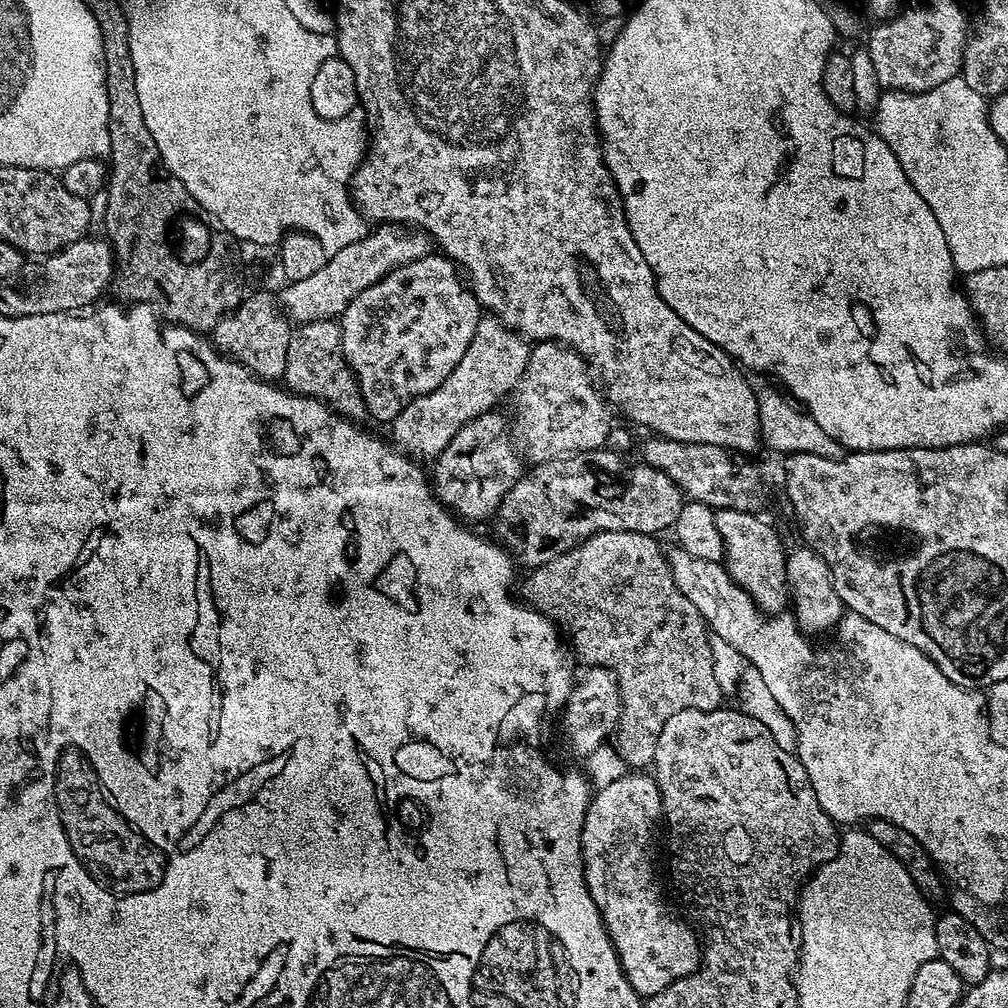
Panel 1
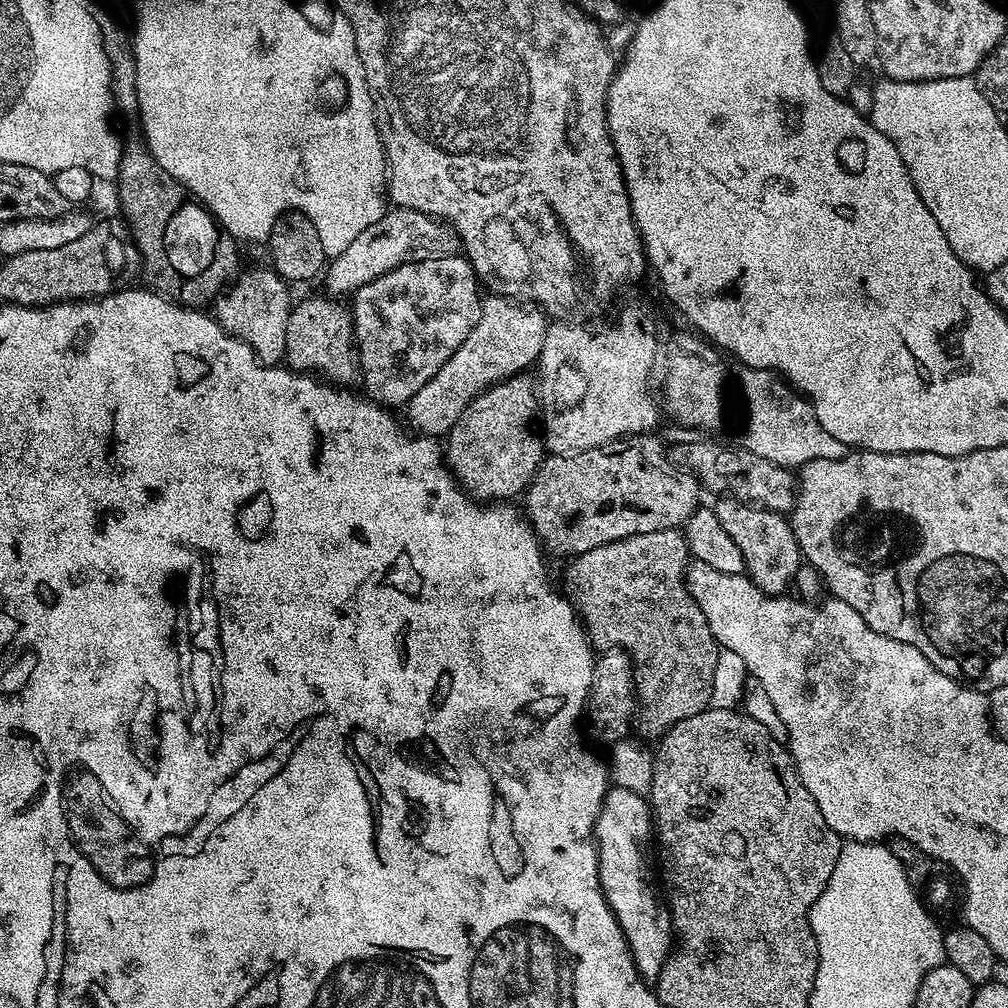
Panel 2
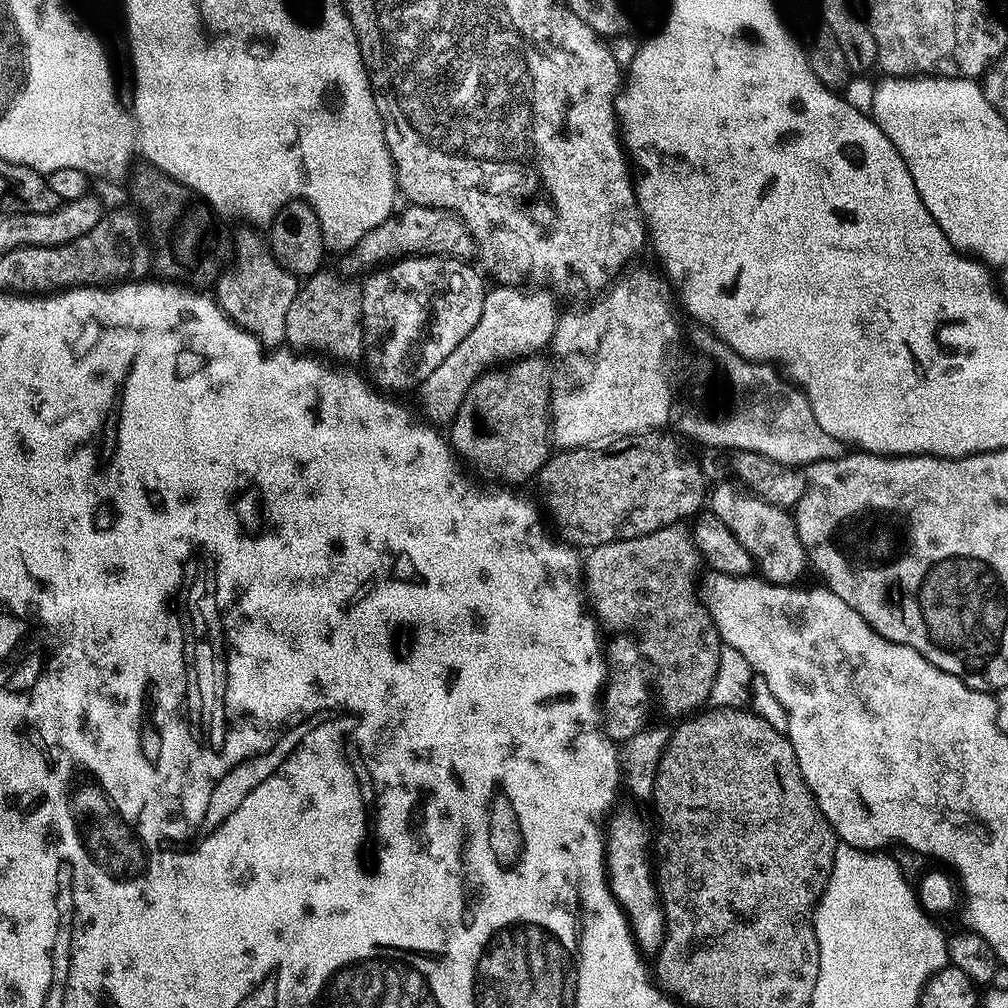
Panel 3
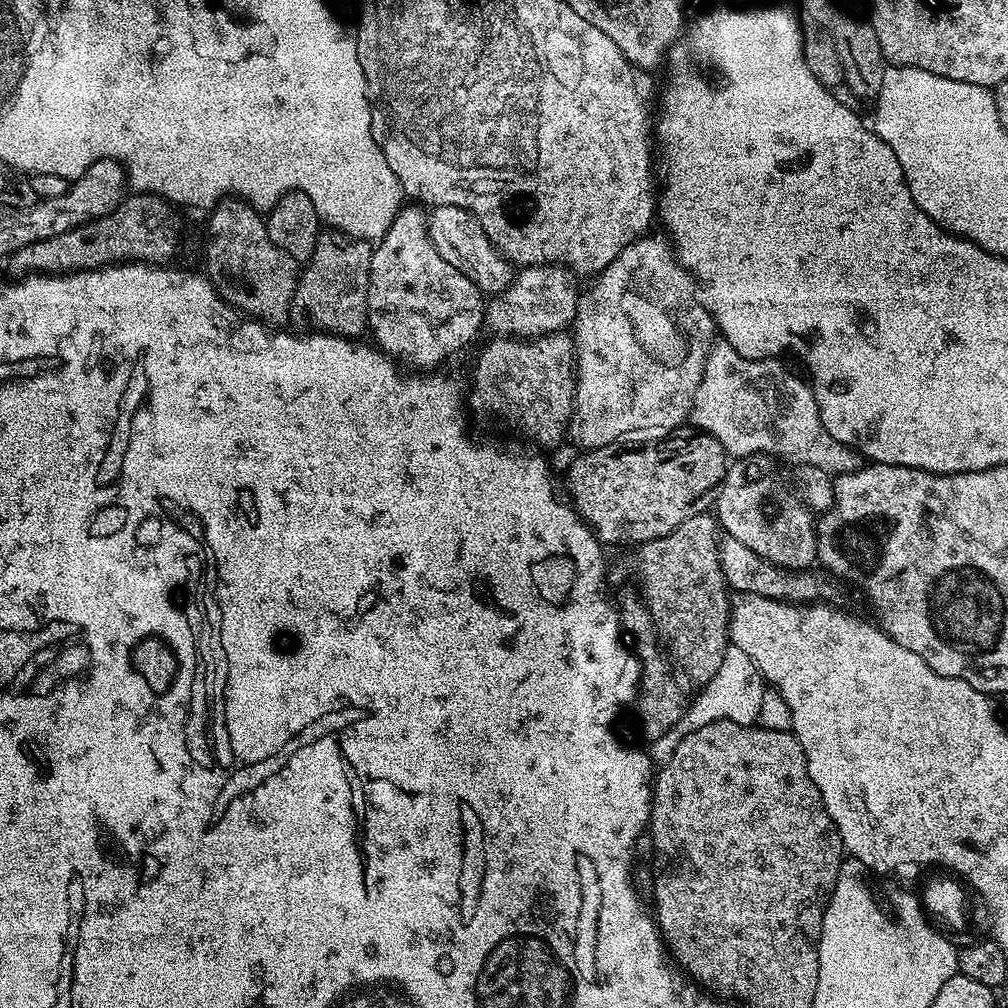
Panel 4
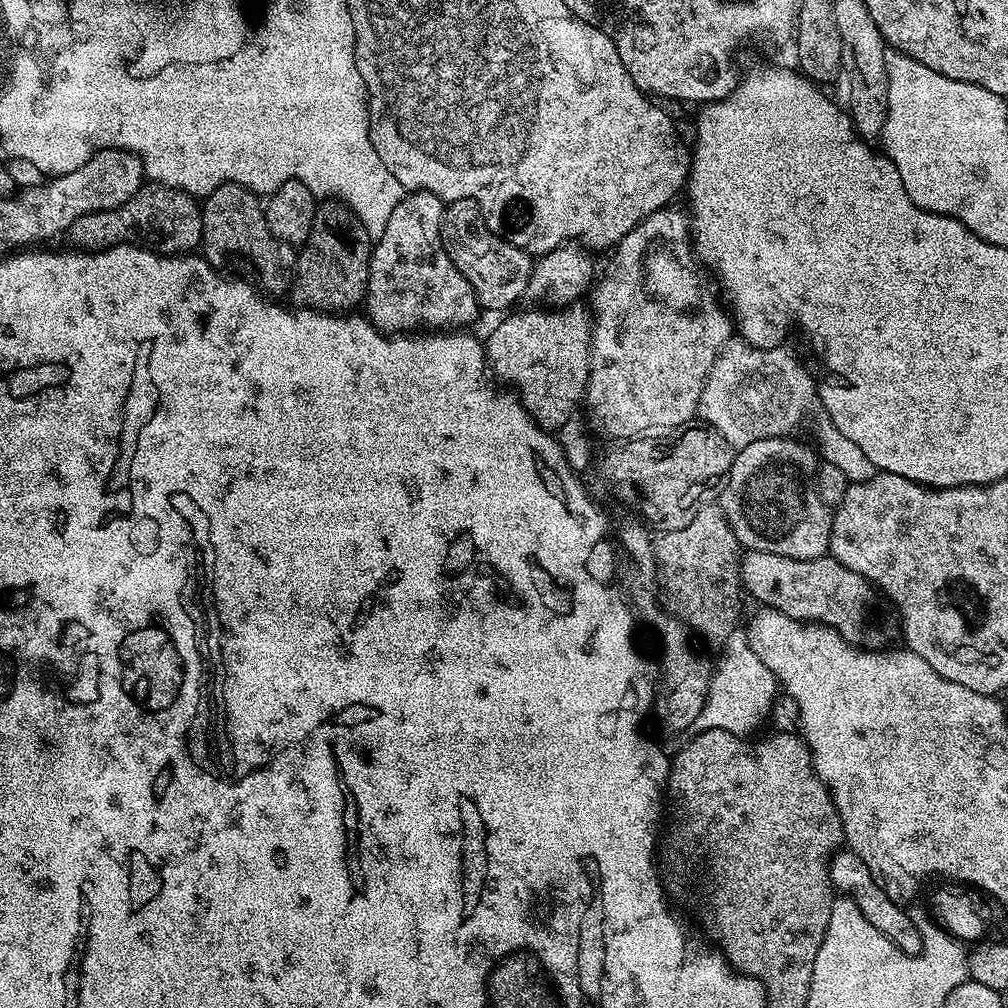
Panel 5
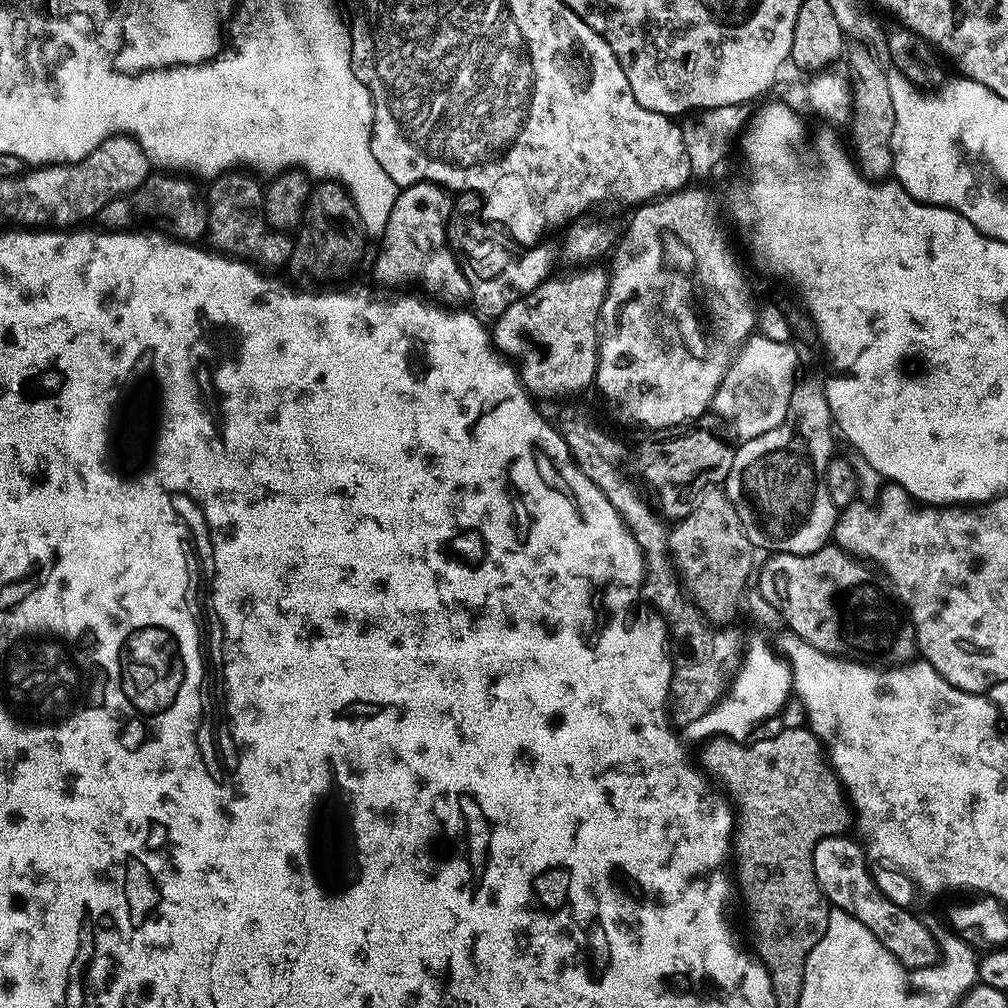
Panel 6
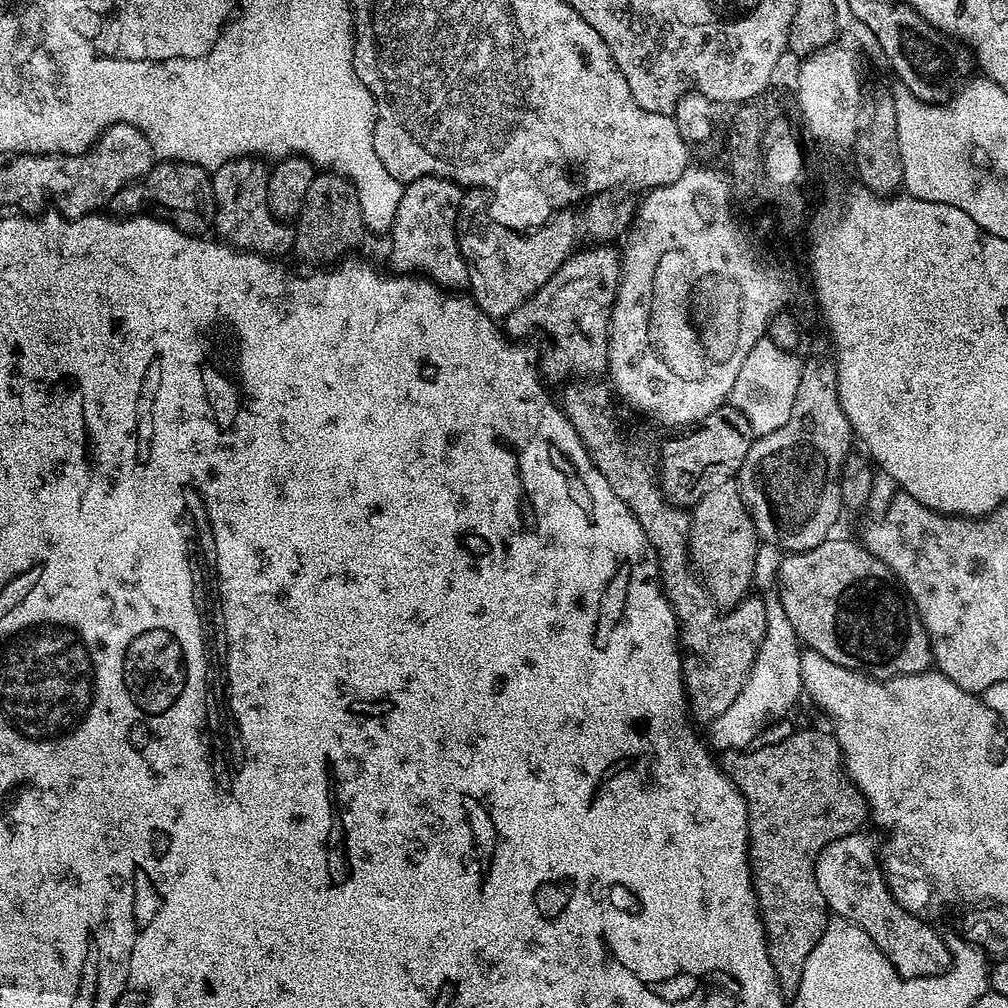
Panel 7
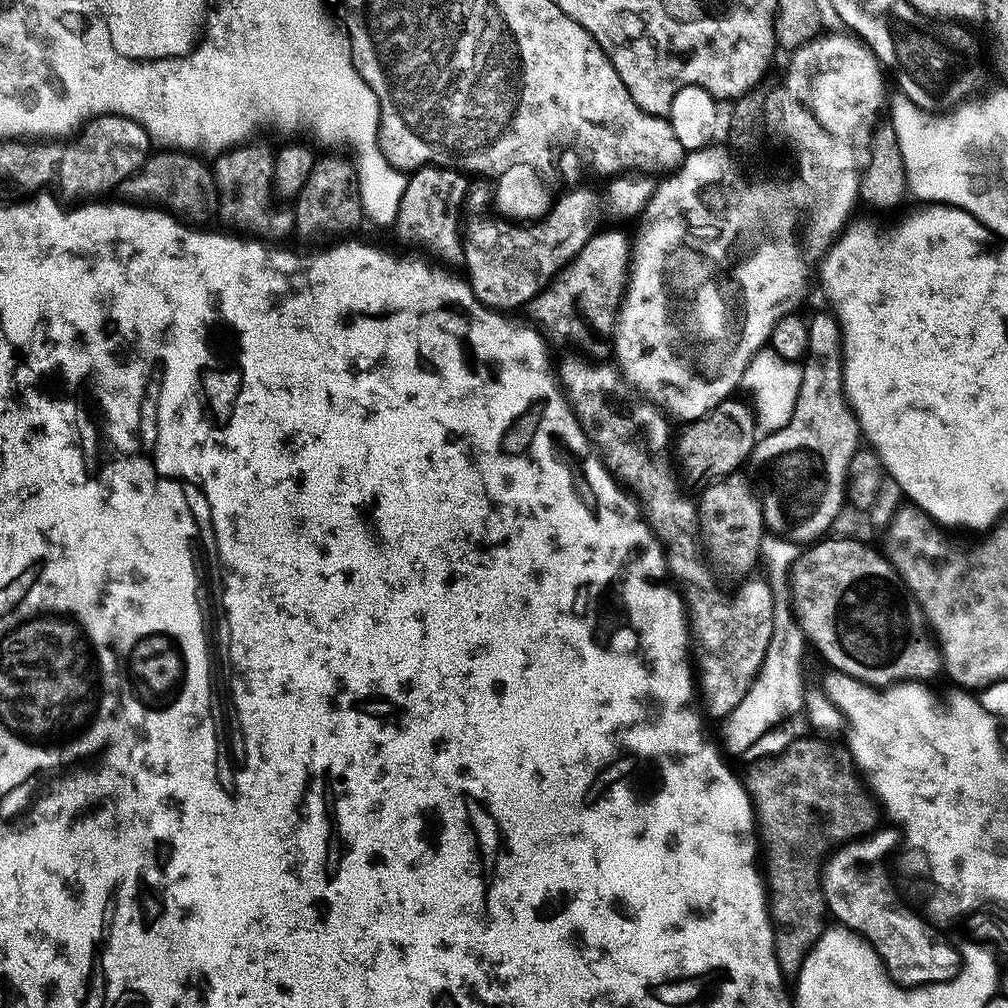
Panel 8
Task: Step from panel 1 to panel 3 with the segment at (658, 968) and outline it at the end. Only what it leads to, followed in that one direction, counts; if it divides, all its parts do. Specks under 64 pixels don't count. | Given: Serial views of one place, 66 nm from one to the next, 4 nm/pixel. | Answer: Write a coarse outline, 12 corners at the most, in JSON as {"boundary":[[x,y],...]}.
{"boundary":[[611,819],[608,884],[644,954],[659,952],[664,912],[650,832]]}

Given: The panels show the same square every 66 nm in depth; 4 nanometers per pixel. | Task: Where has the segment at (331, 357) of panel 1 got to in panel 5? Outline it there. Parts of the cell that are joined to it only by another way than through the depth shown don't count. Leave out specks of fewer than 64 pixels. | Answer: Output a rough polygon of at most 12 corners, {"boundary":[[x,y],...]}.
{"boundary":[[317,203],[290,296],[348,314],[368,294],[374,238],[347,206]]}

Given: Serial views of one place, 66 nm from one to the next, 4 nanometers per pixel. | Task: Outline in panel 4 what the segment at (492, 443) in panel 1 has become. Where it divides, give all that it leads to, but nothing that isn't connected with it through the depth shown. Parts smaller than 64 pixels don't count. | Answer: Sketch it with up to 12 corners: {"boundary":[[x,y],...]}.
{"boundary":[[567,331],[495,337],[470,408],[516,416],[541,449],[570,432],[578,380]]}

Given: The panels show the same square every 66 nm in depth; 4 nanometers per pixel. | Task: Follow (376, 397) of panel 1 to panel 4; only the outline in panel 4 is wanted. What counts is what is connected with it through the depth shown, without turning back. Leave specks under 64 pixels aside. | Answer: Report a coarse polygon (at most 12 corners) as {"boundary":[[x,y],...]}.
{"boundary":[[401,207],[373,247],[375,347],[436,364],[486,324],[486,300]]}

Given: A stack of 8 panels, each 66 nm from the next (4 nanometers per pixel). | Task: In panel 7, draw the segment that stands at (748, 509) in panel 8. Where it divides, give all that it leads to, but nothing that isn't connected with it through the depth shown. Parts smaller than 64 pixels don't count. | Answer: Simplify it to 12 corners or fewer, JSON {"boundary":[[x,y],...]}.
{"boundary":[[735,487],[691,509],[691,563],[721,609],[749,595],[756,527]]}

